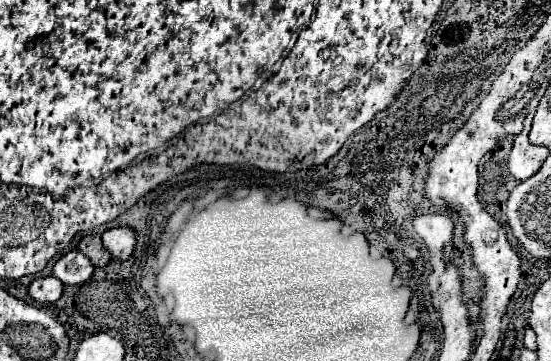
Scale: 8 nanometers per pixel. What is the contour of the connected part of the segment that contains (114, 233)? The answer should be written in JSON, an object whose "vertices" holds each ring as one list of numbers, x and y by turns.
{"vertices":[[116,227,108,229,102,235,106,249,114,255,114,259,128,259,136,247,136,233,130,227]]}

